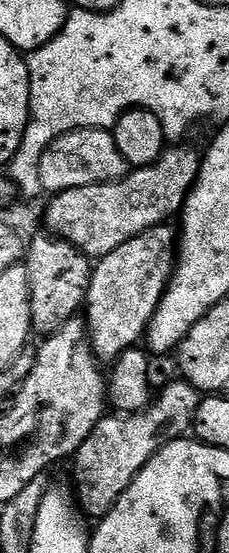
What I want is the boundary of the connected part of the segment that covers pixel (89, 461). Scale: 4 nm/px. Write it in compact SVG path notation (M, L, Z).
M169 383L142 411L113 413L101 419L83 441L73 463L73 483L78 504L90 520L100 521L116 505L131 481L168 443L190 434L193 418L203 398L190 383Z

